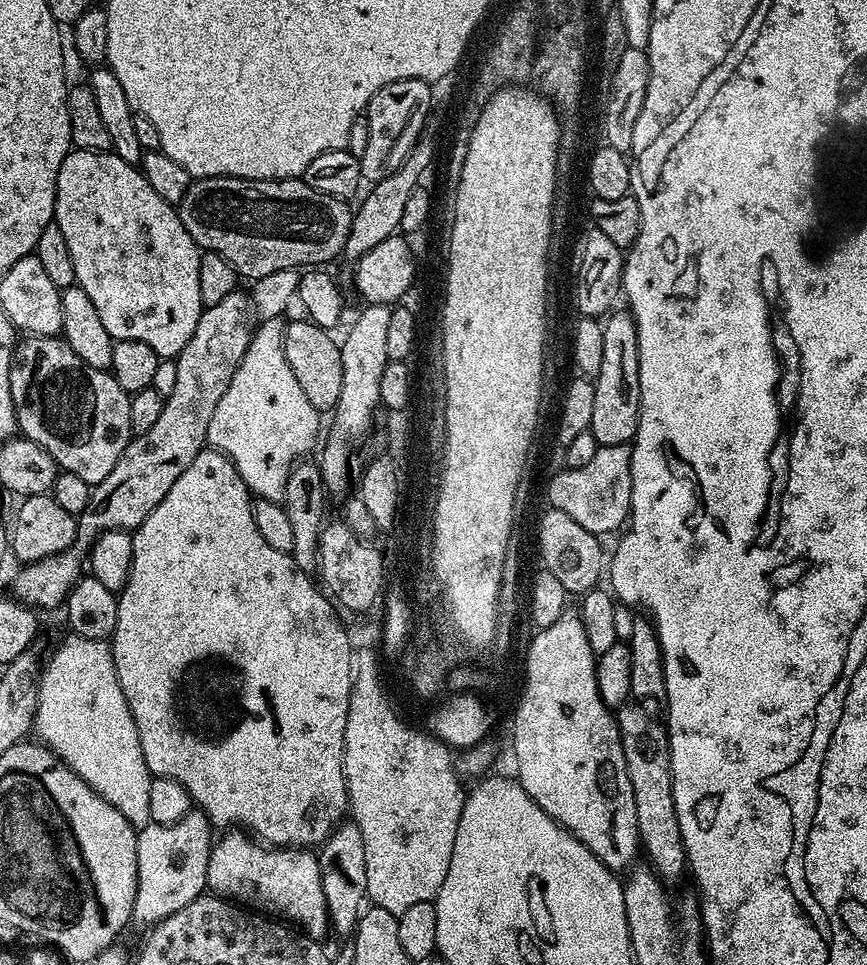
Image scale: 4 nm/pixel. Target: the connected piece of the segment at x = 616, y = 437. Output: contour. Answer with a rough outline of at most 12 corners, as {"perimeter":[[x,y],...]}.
{"perimeter":[[627,311],[603,321],[594,377],[597,445],[631,445],[640,413],[638,334]]}

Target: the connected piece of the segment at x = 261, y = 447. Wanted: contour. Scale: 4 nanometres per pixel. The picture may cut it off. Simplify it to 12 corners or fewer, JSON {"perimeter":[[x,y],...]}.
{"perimeter":[[285,321],[255,325],[208,444],[253,497],[284,499],[321,413],[294,378]]}

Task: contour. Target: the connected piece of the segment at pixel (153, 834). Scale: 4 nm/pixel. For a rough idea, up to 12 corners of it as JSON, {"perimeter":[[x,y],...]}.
{"perimeter":[[199,810],[136,833],[135,923],[205,895],[214,825]]}

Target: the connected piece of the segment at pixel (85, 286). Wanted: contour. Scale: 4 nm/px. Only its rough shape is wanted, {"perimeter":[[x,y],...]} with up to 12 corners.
{"perimeter":[[69,152],[54,223],[113,341],[179,356],[202,250],[139,167]]}

